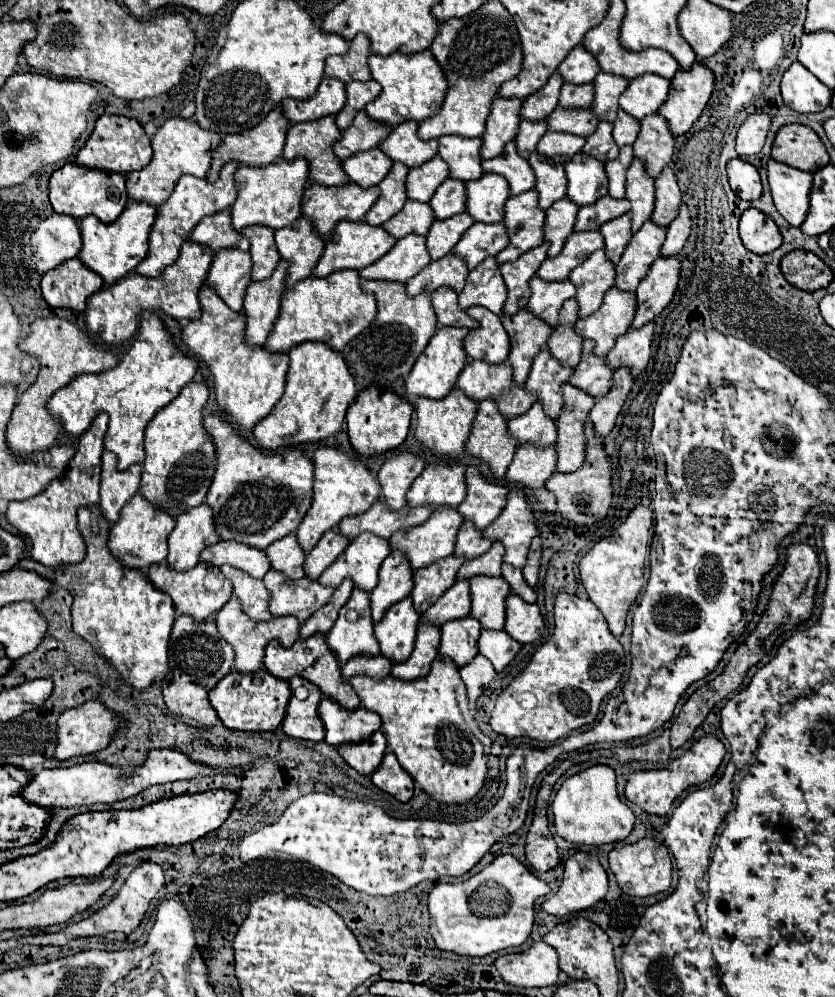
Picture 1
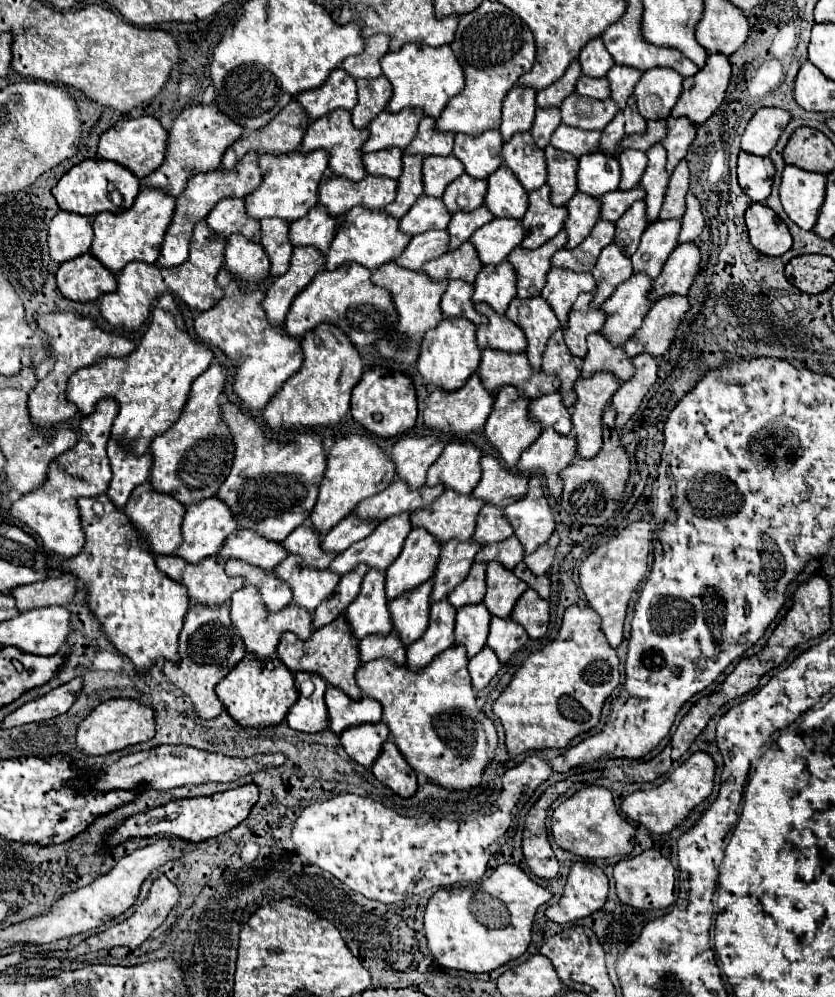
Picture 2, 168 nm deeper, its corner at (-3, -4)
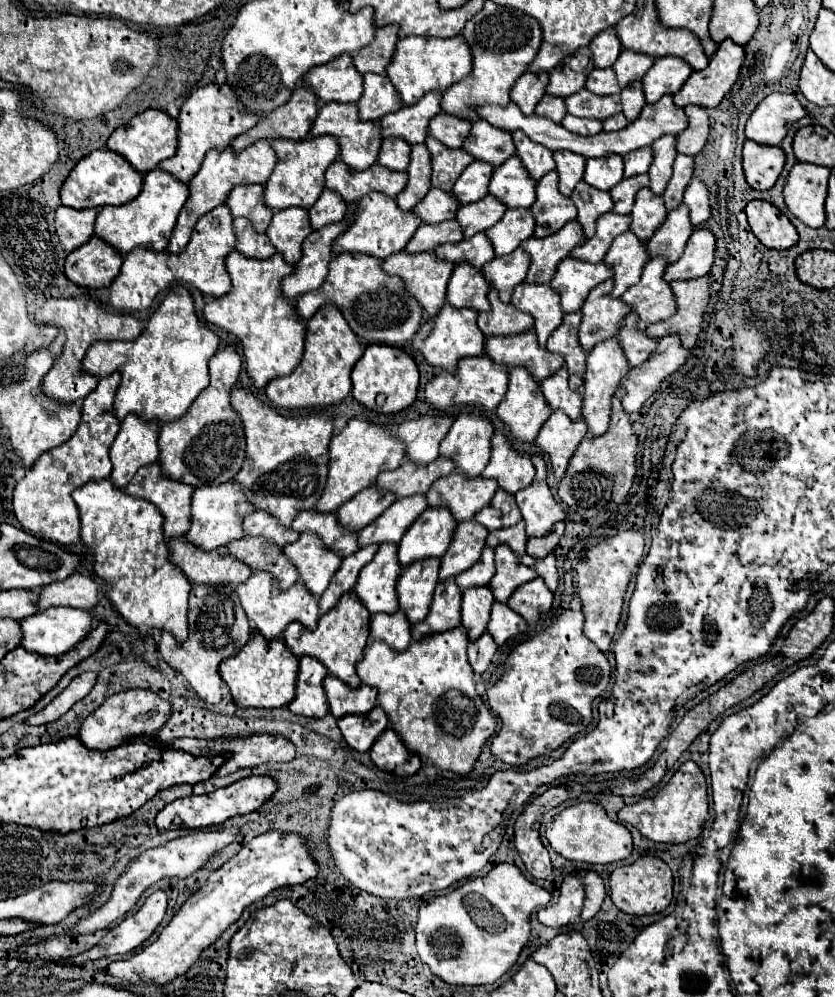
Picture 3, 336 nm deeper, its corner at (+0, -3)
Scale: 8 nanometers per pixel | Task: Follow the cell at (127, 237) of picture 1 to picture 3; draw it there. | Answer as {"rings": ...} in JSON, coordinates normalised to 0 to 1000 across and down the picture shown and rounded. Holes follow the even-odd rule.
{"rings":[[[188,168],[174,176],[171,190],[164,196],[164,200],[143,208],[128,206],[119,212],[116,224],[114,224],[114,236],[128,242],[131,246],[135,246],[147,256],[169,246],[186,252],[198,252],[202,246],[207,228],[212,224],[212,218],[224,200],[226,200],[226,186],[214,184],[214,180],[210,180],[207,176],[200,176],[200,172]]]}

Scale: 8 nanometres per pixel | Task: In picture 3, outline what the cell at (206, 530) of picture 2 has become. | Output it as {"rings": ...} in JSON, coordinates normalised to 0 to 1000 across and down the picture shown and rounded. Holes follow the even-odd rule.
{"rings":[[[274,480],[272,484],[265,484],[265,486],[236,488],[231,494],[229,511],[231,511],[231,523],[222,539],[231,547],[246,553],[255,553],[260,549],[272,547],[279,541],[291,539],[291,521],[305,513],[301,505],[296,505],[296,498],[291,496],[291,490],[286,488],[286,484],[281,484],[281,480]]]}

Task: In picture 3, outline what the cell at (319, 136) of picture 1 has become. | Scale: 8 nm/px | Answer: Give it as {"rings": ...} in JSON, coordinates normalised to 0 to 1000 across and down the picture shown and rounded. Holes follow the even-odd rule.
{"rings":[[[389,103],[375,123],[372,135],[399,135],[406,139],[408,161],[425,172],[442,170],[454,155],[456,147],[456,127],[454,121],[432,121],[428,113],[428,103]]]}

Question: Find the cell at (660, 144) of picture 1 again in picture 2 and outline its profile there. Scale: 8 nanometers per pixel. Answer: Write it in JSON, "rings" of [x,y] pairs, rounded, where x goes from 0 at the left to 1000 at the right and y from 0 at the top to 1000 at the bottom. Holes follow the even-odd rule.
{"rings":[[[805,116],[798,118],[798,136],[793,138],[790,144],[798,148],[798,154],[800,154],[800,164],[798,164],[800,175],[822,156],[831,136],[834,136],[834,126],[826,120],[805,118]]]}

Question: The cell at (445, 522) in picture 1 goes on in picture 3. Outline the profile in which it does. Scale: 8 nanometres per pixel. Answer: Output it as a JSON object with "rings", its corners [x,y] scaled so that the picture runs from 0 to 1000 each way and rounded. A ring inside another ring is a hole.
{"rings":[[[540,472],[535,480],[526,480],[526,484],[516,486],[516,492],[511,492],[511,501],[516,509],[531,507],[535,509],[547,523],[566,521],[574,509],[581,509],[593,492],[595,492],[593,480],[578,480],[576,476],[569,480],[559,480],[554,472]]]}

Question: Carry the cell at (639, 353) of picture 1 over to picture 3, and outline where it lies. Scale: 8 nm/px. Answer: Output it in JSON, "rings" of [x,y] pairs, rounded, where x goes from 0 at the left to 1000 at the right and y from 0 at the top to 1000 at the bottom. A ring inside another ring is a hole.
{"rings":[[[851,278],[806,282],[804,290],[811,298],[811,314],[804,322],[792,322],[775,328],[775,334],[782,338],[794,338],[799,334],[811,334],[818,348],[830,350],[842,326],[842,314],[851,300]]]}

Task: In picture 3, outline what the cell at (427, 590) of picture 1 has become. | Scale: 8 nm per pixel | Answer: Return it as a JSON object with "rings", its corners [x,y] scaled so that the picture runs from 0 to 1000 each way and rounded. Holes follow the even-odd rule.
{"rings":[[[559,521],[559,525],[550,525],[535,555],[528,559],[526,579],[528,581],[545,579],[545,577],[559,573],[566,565],[571,565],[574,557],[581,549],[583,535],[586,533],[569,521]]]}

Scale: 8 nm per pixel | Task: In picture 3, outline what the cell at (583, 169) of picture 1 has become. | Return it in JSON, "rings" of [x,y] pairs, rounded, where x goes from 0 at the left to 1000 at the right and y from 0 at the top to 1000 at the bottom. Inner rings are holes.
{"rings":[[[725,155],[722,159],[703,159],[701,165],[701,184],[720,192],[729,192],[746,180],[746,157]]]}

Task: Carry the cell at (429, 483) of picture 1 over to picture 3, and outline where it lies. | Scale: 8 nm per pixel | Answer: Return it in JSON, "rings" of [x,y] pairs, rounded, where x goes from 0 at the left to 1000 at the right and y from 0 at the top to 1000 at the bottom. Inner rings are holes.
{"rings":[[[571,412],[564,414],[552,414],[545,424],[538,430],[538,436],[528,442],[526,448],[526,456],[543,460],[547,468],[552,468],[562,478],[571,478],[578,474],[578,468],[583,468],[586,464],[586,456],[588,456],[588,438],[590,438],[590,426],[588,422]]]}

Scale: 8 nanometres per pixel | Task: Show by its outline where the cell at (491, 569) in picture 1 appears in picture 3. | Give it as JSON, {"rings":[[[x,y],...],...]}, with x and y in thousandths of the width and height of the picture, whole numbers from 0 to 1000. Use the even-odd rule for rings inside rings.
{"rings":[[[622,523],[617,529],[605,529],[598,533],[588,533],[583,539],[583,547],[586,549],[595,549],[595,547],[610,547],[619,559],[629,557],[629,547],[631,547],[631,537],[629,537],[629,529],[626,523]]]}

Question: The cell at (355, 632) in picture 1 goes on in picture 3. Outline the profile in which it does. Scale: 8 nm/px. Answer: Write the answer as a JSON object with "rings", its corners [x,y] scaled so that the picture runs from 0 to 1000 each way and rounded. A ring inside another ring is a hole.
{"rings":[[[459,545],[444,565],[432,571],[425,595],[442,615],[473,615],[478,601],[473,597],[473,581],[478,581],[478,561],[473,561],[475,547]]]}

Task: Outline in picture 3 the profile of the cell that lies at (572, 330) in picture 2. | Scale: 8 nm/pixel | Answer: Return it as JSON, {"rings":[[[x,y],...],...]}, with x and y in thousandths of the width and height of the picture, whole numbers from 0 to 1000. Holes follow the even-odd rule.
{"rings":[[[734,280],[715,286],[698,304],[698,324],[693,328],[693,344],[701,352],[708,352],[713,344],[737,338],[746,326],[749,316],[756,312],[751,304],[732,298]]]}

